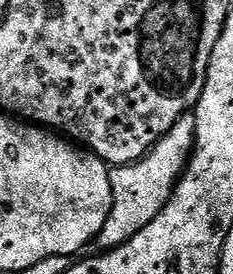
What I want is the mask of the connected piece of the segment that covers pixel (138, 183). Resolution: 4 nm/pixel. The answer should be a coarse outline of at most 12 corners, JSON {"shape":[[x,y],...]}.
{"shape":[[185,113],[135,164],[109,172],[112,209],[100,250],[131,239],[162,210],[192,156]]}

